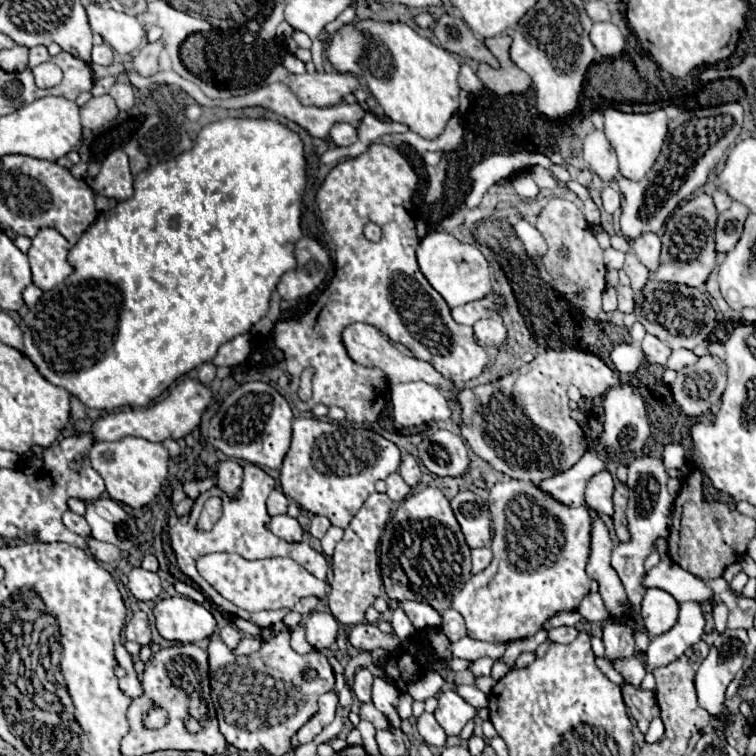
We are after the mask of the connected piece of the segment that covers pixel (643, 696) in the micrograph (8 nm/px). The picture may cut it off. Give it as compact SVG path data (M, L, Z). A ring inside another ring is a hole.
M623 680L621 694L623 694L623 700L625 700L631 716L637 722L637 728L641 732L647 732L651 720L661 714L659 704L657 704L657 692L643 690L639 684L631 684L629 680Z

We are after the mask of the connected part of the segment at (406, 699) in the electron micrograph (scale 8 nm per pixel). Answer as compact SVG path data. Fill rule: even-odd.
M407 693L400 694L397 712L399 712L402 721L408 720L412 716L413 702L414 702L413 698Z

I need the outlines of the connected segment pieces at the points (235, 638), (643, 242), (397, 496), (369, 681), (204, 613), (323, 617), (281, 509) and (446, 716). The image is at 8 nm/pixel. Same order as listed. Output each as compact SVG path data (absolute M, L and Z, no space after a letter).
M233 624L221 628L219 636L221 636L221 640L223 640L229 648L237 648L237 644L239 644L239 640L241 640L241 632L239 632Z
M647 232L645 236L639 236L637 240L631 242L633 252L637 254L637 258L649 268L655 270L659 264L659 252L661 252L661 240L657 234Z
M399 472L389 474L385 482L387 482L387 494L389 494L389 498L391 498L393 502L401 502L401 500L411 492L409 484L405 484L405 480L401 480Z
M361 668L361 670L357 670L357 674L355 674L355 678L353 678L353 684L351 684L351 688L353 688L353 692L355 692L355 696L359 698L359 702L363 702L363 704L369 704L371 702L371 688L373 688L373 674L367 670L367 668Z
M185 596L165 598L157 602L153 612L159 634L171 642L201 642L217 628L213 614Z
M311 612L311 616L305 622L307 640L313 648L329 648L337 640L339 624L329 612Z
M273 490L271 496L269 496L269 500L267 500L267 510L269 510L269 514L271 514L271 516L285 514L285 512L287 512L287 506L289 506L287 496L285 496L283 492L279 492L279 490Z
M443 690L439 694L439 706L435 710L435 718L443 726L447 736L459 736L461 728L477 714L478 710L467 704L455 690Z

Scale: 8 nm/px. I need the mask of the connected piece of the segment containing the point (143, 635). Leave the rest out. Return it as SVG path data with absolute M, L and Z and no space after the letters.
M137 610L133 614L133 618L125 626L125 636L127 636L127 640L139 642L141 646L145 646L145 644L151 642L151 630L149 630L149 620L147 620L145 612Z

